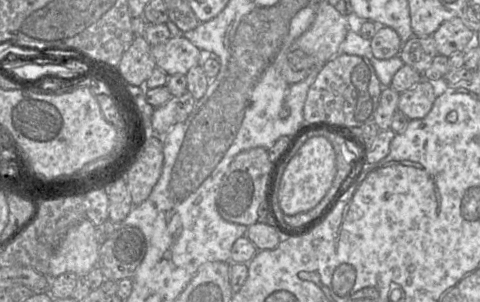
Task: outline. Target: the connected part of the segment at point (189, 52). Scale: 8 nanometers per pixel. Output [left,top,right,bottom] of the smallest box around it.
[151,37,202,76]

